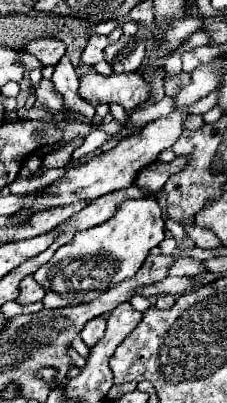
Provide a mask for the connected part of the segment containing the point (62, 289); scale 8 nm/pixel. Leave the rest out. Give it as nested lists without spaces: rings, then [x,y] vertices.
[[[148,195],[142,199],[126,199],[110,221],[96,229],[76,233],[68,245],[62,245],[54,257],[32,275],[46,291],[46,297],[42,299],[44,307],[56,309],[98,299],[108,287],[136,275],[150,249],[160,245],[162,239],[164,219],[156,197]]]

